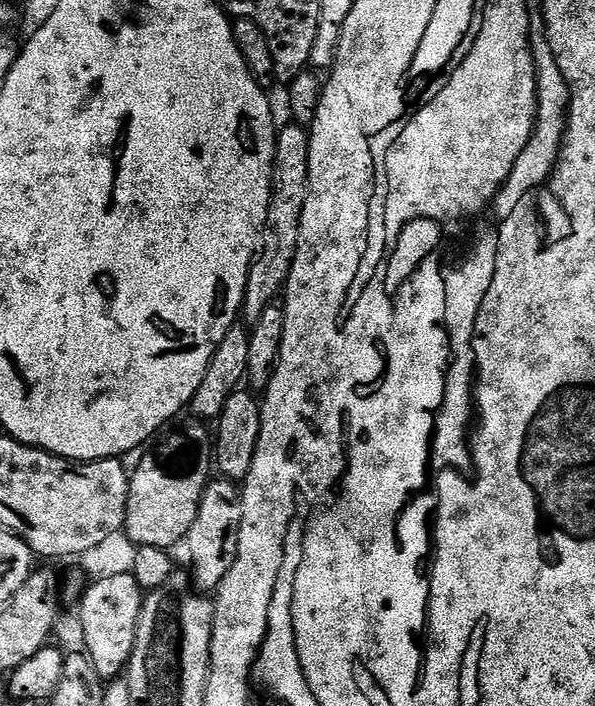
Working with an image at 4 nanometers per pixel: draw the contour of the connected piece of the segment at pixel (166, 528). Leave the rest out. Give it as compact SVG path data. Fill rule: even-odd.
M177 419L155 437L154 445L160 452L142 457L140 465L131 469L122 532L133 540L136 548L154 546L172 550L187 537L194 518L198 518L204 488L214 472L214 440L205 421L184 419Z

